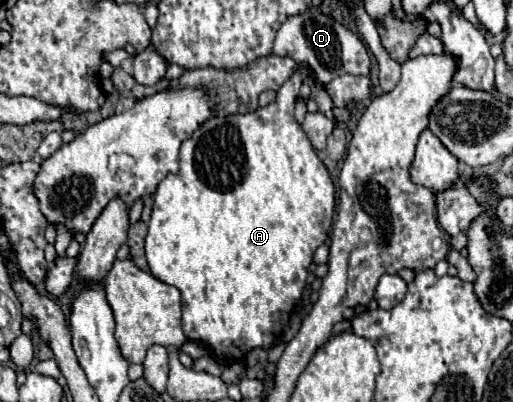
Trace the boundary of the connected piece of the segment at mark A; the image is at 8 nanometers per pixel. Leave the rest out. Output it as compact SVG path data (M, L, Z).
M294 73L276 93L276 99L268 103L266 107L258 107L256 111L244 113L244 115L228 115L220 117L214 115L208 121L204 121L190 139L186 139L180 147L180 171L176 175L166 175L154 193L154 205L152 205L152 219L148 223L148 235L146 235L146 257L150 265L150 273L158 277L160 281L174 285L182 293L182 327L188 339L200 341L210 347L212 355L218 357L224 363L240 361L250 349L264 347L270 349L282 333L282 327L288 323L290 313L298 299L302 297L302 289L306 285L308 267L312 263L314 251L318 245L322 245L328 239L332 217L334 217L334 205L336 205L336 189L328 175L326 165L318 159L312 143L308 141L306 133L294 119L294 101L302 85L302 75Z

